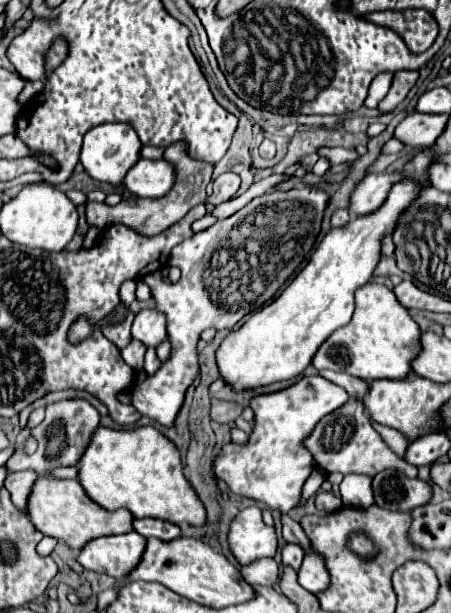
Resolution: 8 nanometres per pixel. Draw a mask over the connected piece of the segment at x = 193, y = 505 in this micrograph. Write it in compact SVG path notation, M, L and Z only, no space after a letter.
M99 427L97 433L93 433L93 441L85 449L81 461L79 461L79 483L87 491L87 495L99 503L103 509L129 509L137 519L141 517L153 517L163 519L175 525L189 523L193 527L203 527L207 521L207 511L203 501L199 499L197 491L191 487L191 483L183 475L181 457L177 447L169 437L165 437L155 427L137 427L131 431L115 431L107 427Z

